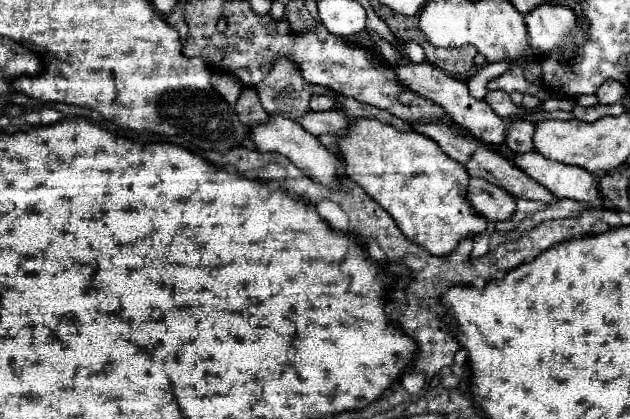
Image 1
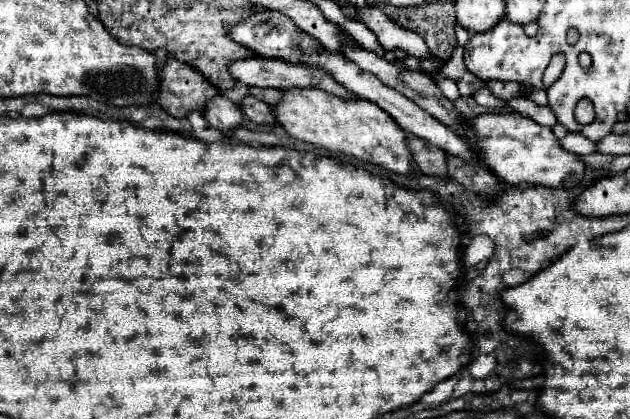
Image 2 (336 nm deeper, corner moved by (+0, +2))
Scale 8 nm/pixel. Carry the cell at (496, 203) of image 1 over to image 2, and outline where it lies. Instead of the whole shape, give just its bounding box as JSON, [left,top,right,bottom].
[406,134,446,176]

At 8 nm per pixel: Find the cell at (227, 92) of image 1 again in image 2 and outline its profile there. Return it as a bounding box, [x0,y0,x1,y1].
[156,58,218,118]

